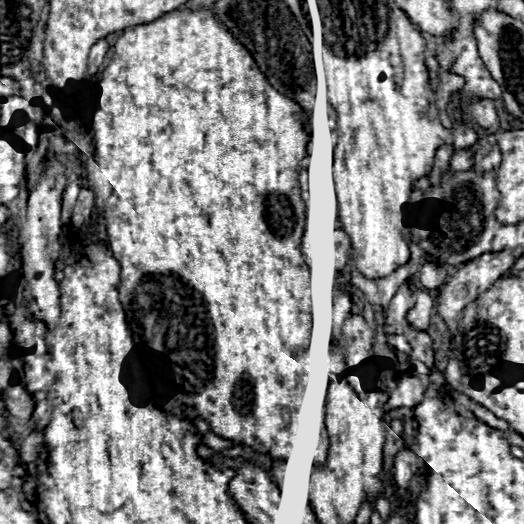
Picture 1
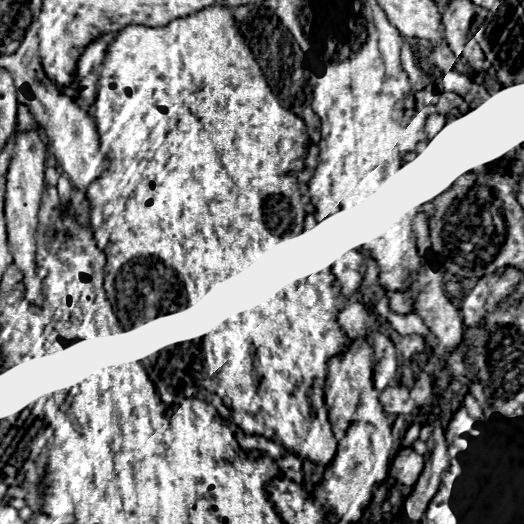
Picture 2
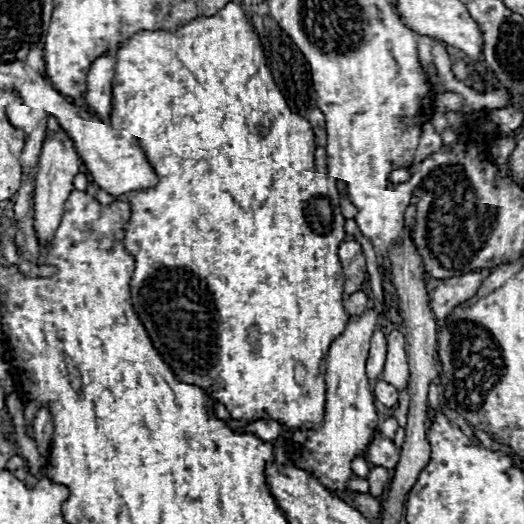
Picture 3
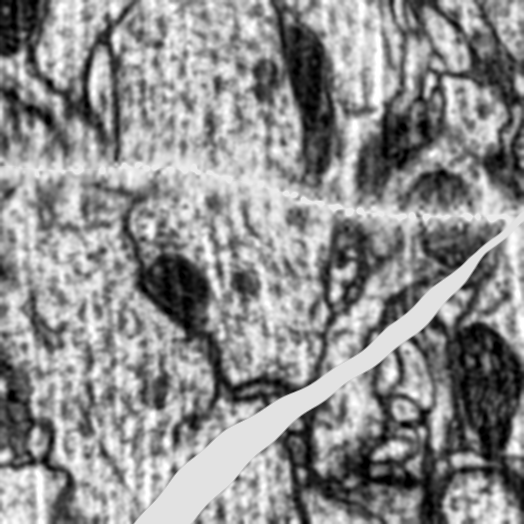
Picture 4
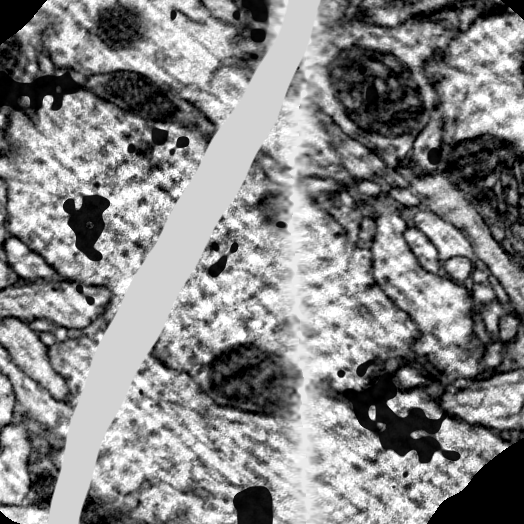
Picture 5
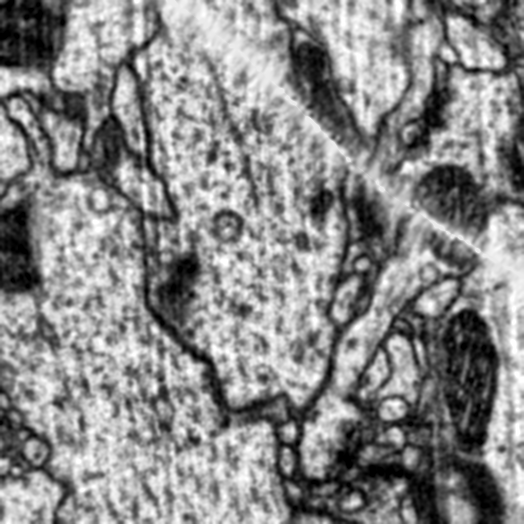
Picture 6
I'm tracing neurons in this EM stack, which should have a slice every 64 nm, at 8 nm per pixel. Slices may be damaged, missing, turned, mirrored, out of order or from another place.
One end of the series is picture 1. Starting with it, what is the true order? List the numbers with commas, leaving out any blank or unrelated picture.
1, 2, 3, 5, 4, 6

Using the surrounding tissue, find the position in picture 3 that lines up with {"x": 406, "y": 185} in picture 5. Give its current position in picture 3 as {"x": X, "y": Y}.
{"x": 407, "y": 301}

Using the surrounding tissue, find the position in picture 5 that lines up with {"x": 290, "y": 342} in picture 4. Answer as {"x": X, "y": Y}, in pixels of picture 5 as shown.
{"x": 357, "y": 310}

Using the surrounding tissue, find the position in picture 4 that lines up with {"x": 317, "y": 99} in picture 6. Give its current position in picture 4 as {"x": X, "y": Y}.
{"x": 310, "y": 94}

